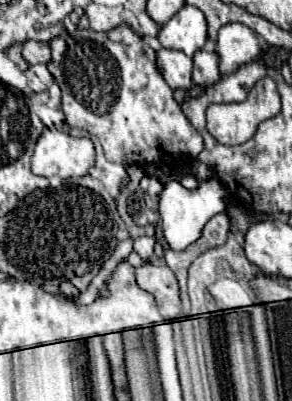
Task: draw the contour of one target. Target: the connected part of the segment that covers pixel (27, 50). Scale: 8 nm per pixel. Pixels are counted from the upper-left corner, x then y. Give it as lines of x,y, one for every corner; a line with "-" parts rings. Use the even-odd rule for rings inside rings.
27,40
23,44
23,58
29,64
49,64
51,62
51,48
45,42

